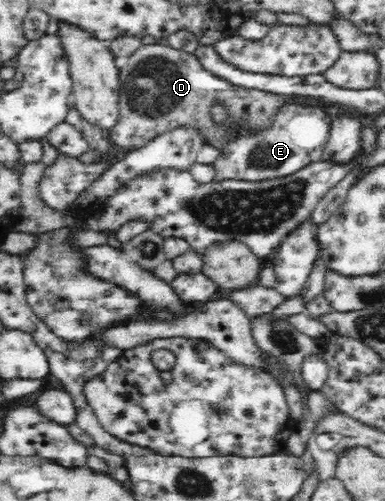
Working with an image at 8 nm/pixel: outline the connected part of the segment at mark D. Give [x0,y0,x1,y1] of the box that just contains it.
[110,44,293,151]

